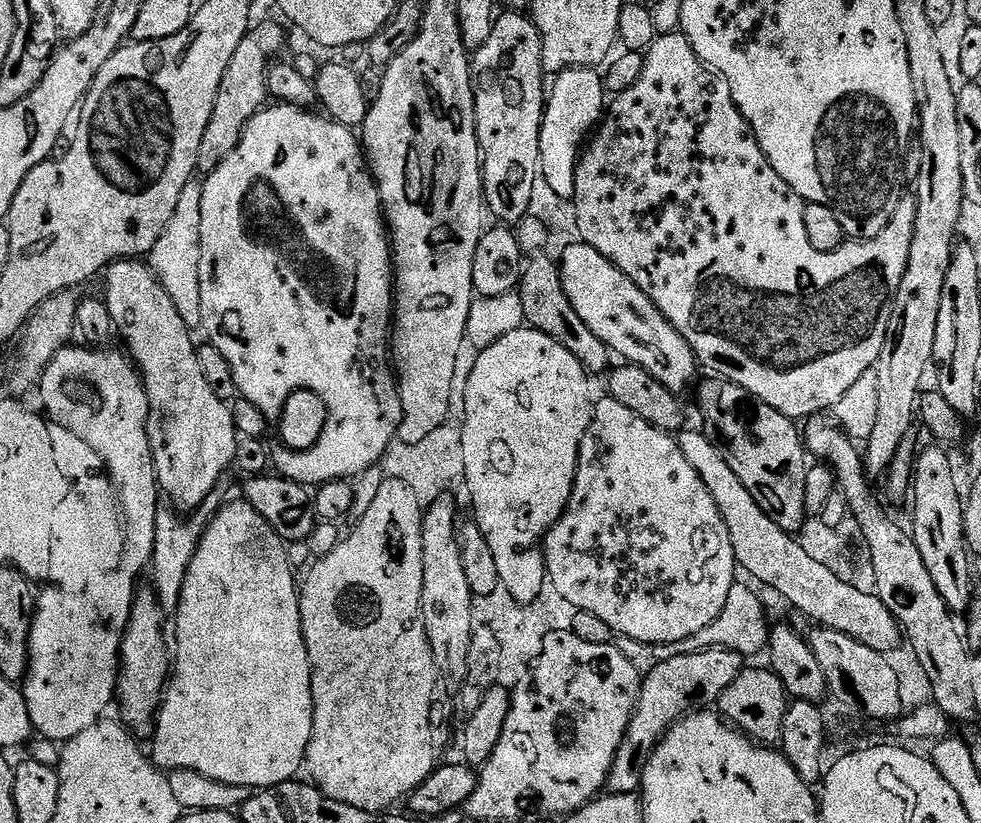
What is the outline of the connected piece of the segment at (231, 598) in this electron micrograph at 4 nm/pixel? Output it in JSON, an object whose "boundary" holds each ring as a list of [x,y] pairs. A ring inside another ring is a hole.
{"boundary":[[[237,498],[236,501],[225,503],[220,511],[212,518],[204,536],[200,539],[198,550],[194,554],[194,558],[190,564],[190,570],[186,572],[186,586],[182,588],[180,595],[180,605],[176,608],[174,619],[176,619],[176,640],[174,636],[174,667],[170,672],[168,687],[164,690],[164,703],[160,706],[160,711],[156,714],[156,731],[151,737],[150,743],[150,759],[157,768],[167,770],[168,772],[177,772],[178,770],[194,770],[198,774],[202,774],[206,778],[214,778],[223,784],[233,784],[234,786],[242,786],[243,788],[251,788],[253,790],[263,790],[273,788],[282,782],[293,779],[297,775],[296,771],[303,769],[306,764],[308,755],[308,743],[312,737],[312,667],[308,661],[308,647],[304,641],[302,634],[302,622],[300,621],[300,593],[298,591],[298,580],[292,577],[292,564],[288,561],[288,552],[286,549],[286,541],[282,539],[275,530],[270,526],[270,522],[266,522],[266,518],[262,518],[262,514],[258,514],[258,510],[254,510],[254,506],[250,506],[248,501],[243,498]]]}

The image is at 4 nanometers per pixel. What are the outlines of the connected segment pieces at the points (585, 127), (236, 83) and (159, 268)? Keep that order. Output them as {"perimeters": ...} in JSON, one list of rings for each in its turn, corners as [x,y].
{"perimeters":[[[[569,68],[551,81],[546,96],[544,121],[540,127],[539,175],[548,183],[548,188],[564,202],[571,201],[574,194],[576,161],[590,133],[599,125],[606,112],[606,89],[601,73],[590,68]]],[[[258,24],[248,31],[246,38],[242,38],[242,46],[234,50],[234,58],[230,58],[230,66],[226,66],[222,86],[218,86],[214,114],[210,114],[210,126],[206,126],[206,134],[202,134],[202,146],[198,146],[196,167],[201,173],[212,172],[234,151],[244,128],[269,103],[266,84],[268,66],[284,48],[284,32],[276,24]]],[[[199,179],[186,182],[186,190],[178,197],[178,210],[174,210],[174,218],[170,218],[170,226],[162,230],[162,238],[154,246],[150,254],[150,267],[166,286],[166,294],[178,306],[178,314],[182,314],[182,322],[190,330],[201,327],[202,290],[198,286],[198,262],[200,261],[200,243],[202,242],[202,190],[203,183]]]]}

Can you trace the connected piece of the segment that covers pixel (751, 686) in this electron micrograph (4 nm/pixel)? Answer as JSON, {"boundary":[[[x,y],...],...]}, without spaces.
{"boundary":[[[745,667],[720,696],[718,712],[729,725],[735,726],[753,741],[764,746],[776,746],[782,738],[782,726],[786,722],[790,697],[782,686],[782,678],[778,678],[771,667],[763,667]]]}

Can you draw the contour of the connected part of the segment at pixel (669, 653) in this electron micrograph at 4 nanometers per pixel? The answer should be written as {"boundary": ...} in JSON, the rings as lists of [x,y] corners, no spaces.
{"boundary":[[[737,582],[732,585],[730,598],[726,598],[726,606],[722,614],[706,630],[694,634],[690,638],[682,638],[682,642],[670,642],[669,644],[658,644],[651,649],[652,660],[659,662],[678,658],[682,654],[694,654],[707,648],[729,648],[731,652],[737,652],[738,655],[745,658],[751,658],[765,651],[768,647],[768,634],[770,623],[768,616],[764,613],[764,604],[747,588],[743,582]]]}

